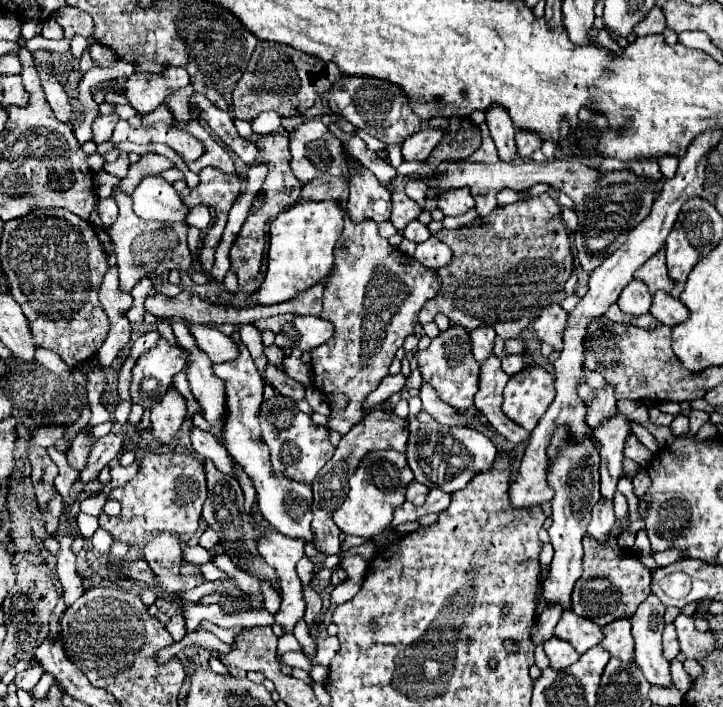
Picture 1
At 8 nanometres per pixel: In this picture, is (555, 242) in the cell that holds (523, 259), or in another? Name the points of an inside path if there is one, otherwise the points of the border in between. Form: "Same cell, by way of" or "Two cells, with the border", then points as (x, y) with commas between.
Same cell, by way of (539, 254)

